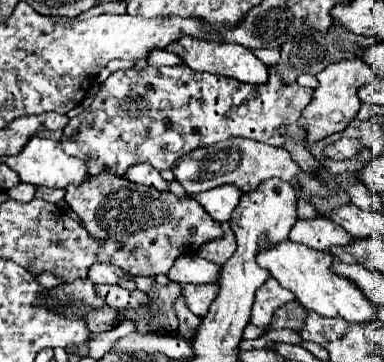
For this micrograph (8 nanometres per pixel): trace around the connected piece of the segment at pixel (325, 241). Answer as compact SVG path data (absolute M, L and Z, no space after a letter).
M316 216L314 220L298 220L290 230L290 240L314 250L330 250L332 246L346 246L352 236L330 218Z

